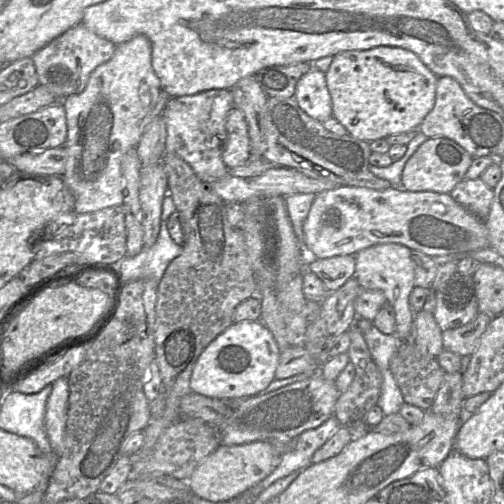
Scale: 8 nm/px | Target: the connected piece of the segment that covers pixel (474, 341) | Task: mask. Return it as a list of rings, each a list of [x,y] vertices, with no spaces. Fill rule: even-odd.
[[[478,313],[467,325],[442,331],[444,349],[460,357],[470,357],[477,349],[480,338],[491,320],[487,314]]]

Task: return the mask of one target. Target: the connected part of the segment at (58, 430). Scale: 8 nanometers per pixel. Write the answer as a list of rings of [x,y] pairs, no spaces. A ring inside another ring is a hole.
[[[68,377],[57,379],[46,402],[45,428],[48,440],[55,454],[63,451],[64,433],[69,408]]]

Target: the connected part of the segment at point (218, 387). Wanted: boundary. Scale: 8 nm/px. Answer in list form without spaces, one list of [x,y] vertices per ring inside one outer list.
[[[232,323],[199,356],[190,378],[191,391],[220,400],[258,395],[275,379],[279,357],[280,349],[263,323]]]

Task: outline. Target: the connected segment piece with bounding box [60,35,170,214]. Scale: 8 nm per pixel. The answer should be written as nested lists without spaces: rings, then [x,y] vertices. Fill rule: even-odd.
[[[145,35],[117,45],[112,58],[90,75],[85,89],[63,100],[67,117],[64,148],[67,162],[62,179],[75,198],[77,214],[96,212],[123,203],[123,155],[136,148],[147,126],[162,116],[170,96],[163,89],[152,64],[151,42]]]

